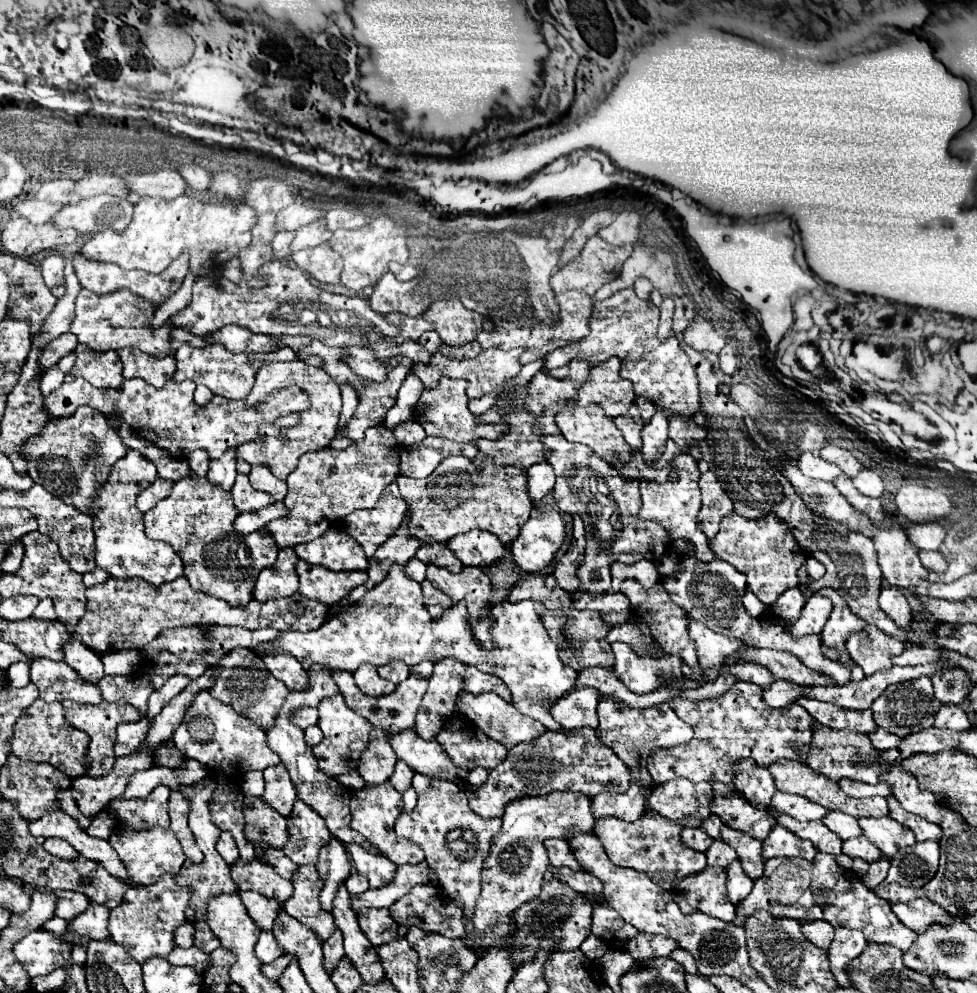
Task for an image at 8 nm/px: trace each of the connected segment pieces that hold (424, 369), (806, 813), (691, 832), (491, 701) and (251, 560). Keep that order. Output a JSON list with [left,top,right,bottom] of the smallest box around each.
[[412,348,522,398],[770,792,828,822],[684,828,714,852],[458,692,546,748],[144,476,278,608]]

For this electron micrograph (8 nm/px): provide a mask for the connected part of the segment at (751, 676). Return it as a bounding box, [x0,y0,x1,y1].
[724,654,774,688]

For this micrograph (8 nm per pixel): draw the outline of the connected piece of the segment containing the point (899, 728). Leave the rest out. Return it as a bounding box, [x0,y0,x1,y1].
[872,676,942,738]

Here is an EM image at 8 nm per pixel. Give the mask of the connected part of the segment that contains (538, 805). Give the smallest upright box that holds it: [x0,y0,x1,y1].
[472,792,592,948]

